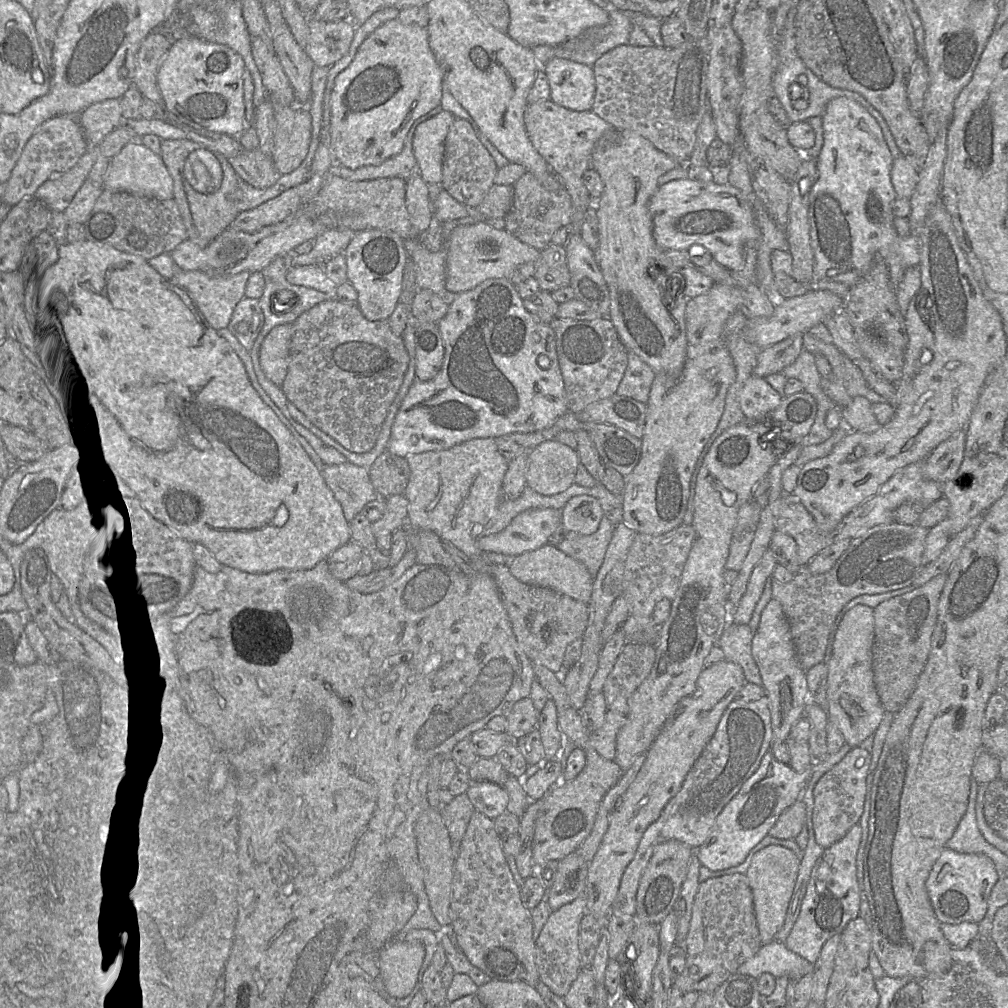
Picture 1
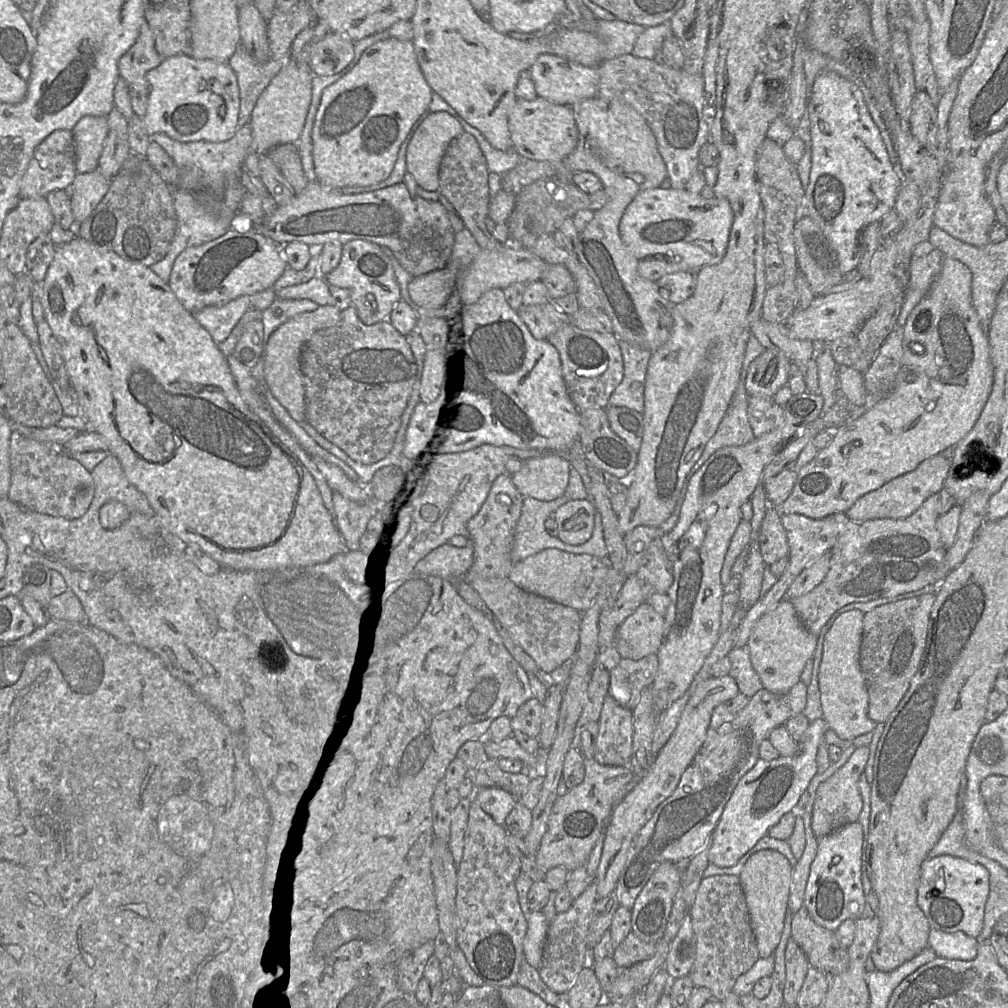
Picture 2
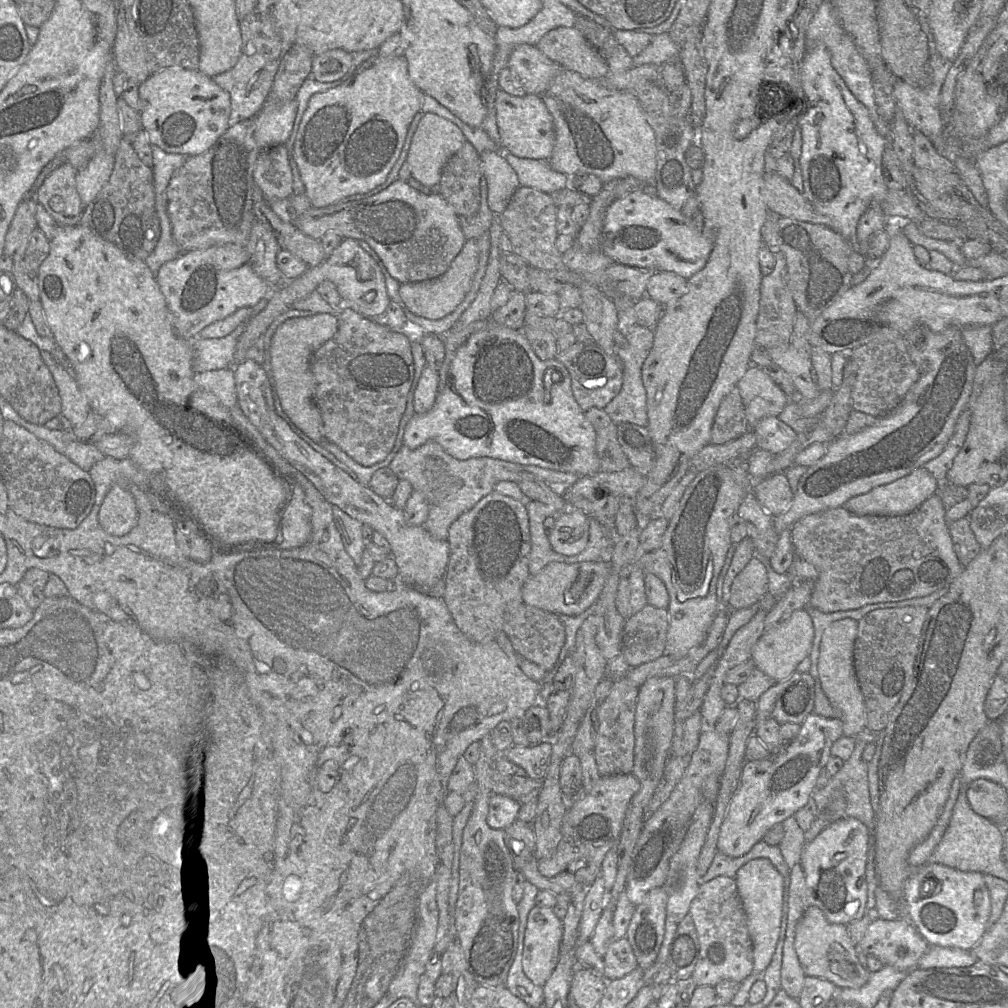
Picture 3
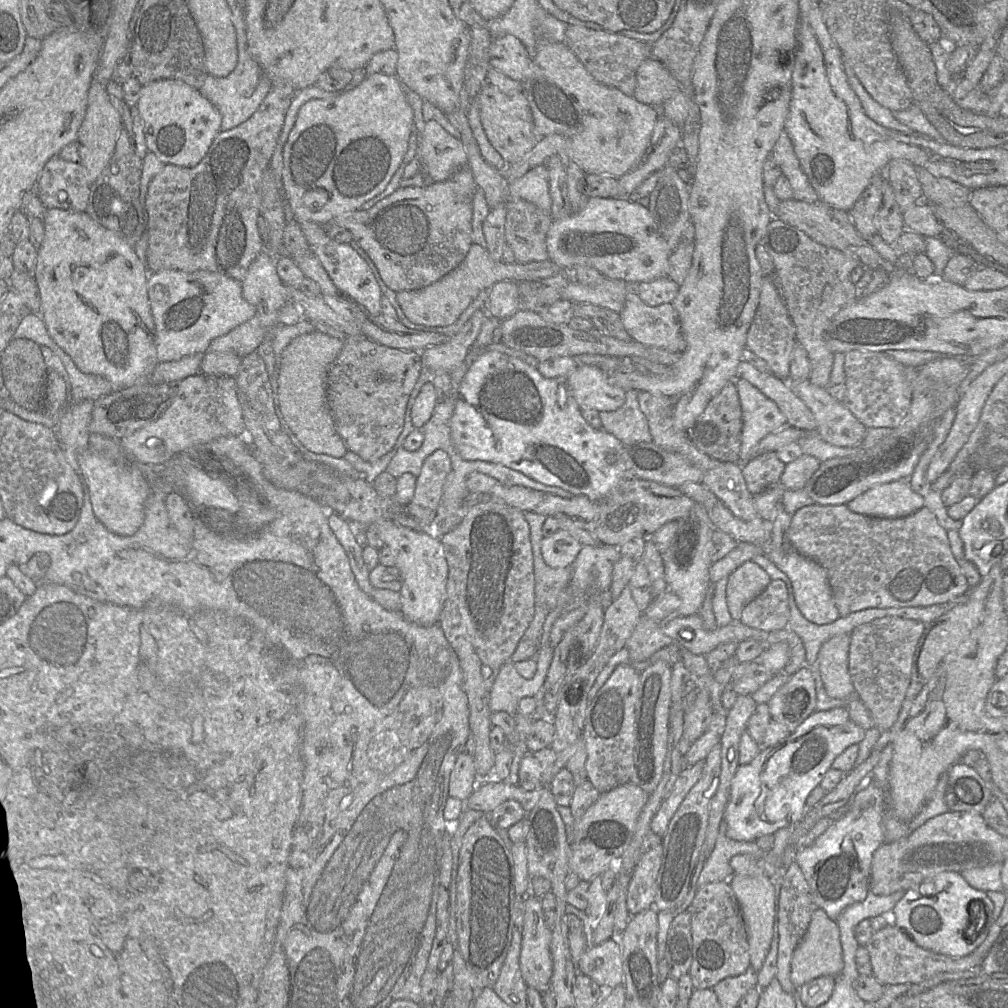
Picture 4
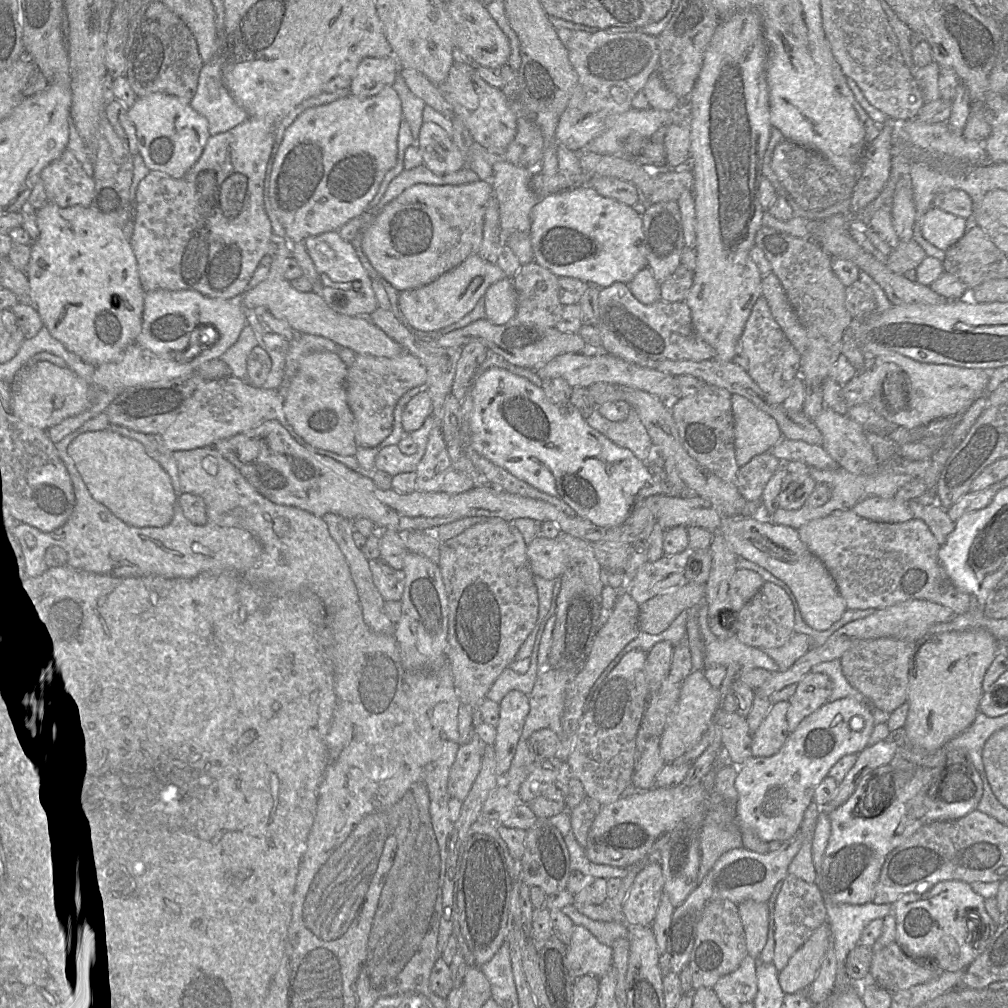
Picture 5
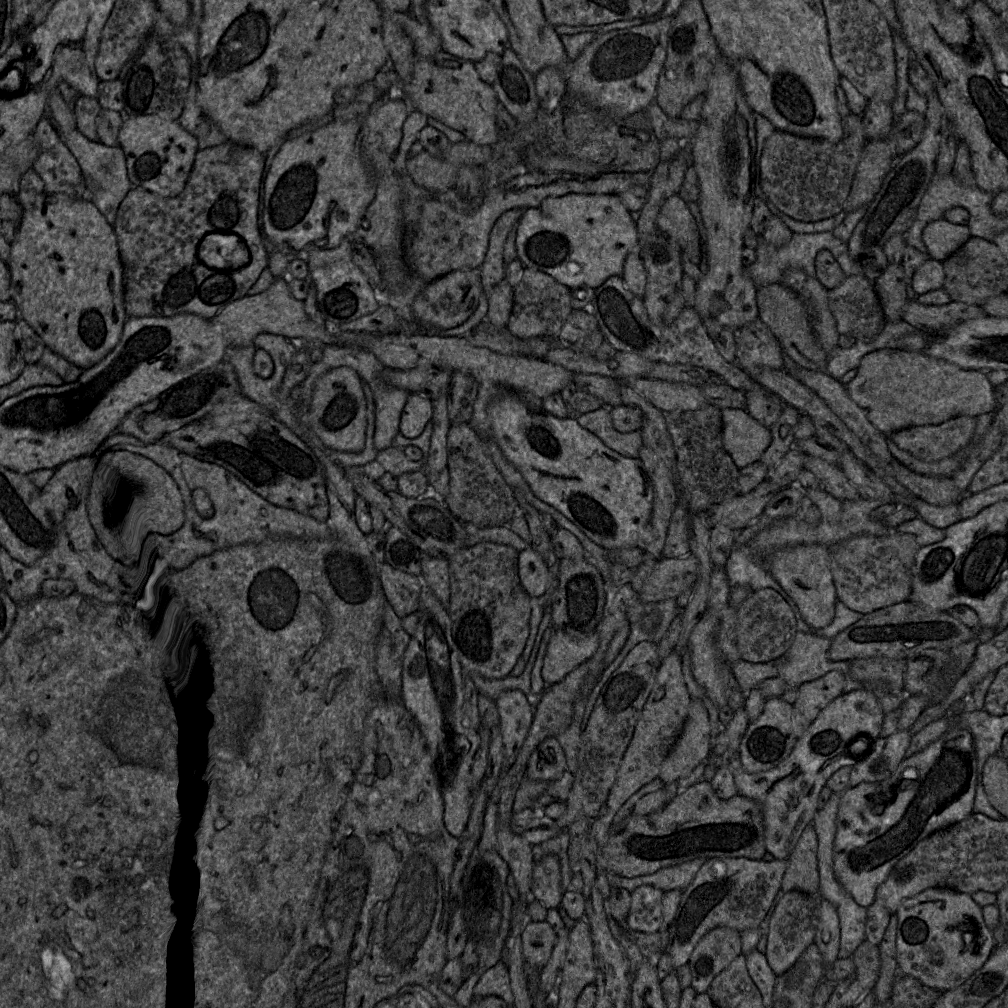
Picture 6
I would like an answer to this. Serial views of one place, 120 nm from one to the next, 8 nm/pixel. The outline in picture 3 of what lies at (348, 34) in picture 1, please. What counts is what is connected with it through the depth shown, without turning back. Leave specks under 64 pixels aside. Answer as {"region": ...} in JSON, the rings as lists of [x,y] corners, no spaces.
{"region":[[[341,48],[331,49],[315,55],[310,77],[319,82],[334,82],[341,79],[350,69],[353,53]]]}

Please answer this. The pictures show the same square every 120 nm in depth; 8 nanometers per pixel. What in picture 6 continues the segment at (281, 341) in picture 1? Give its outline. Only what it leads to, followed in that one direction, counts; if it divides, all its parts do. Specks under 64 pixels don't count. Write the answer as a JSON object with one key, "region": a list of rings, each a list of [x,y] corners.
{"region":[[[341,366],[324,373],[316,382],[309,407],[309,427],[328,448],[360,452],[365,445],[366,400],[362,380],[355,370]]]}

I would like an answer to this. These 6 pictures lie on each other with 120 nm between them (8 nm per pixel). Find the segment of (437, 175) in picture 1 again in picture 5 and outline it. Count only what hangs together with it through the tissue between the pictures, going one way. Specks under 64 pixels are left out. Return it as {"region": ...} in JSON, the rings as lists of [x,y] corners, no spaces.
{"region":[[[423,123],[417,139],[423,164],[436,175],[446,175],[461,170],[466,165],[459,148],[444,129],[435,123]]]}

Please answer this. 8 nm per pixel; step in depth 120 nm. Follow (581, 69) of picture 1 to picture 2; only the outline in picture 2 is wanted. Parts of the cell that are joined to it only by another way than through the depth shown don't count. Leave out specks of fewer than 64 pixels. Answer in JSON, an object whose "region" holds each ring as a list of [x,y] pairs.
{"region":[[[541,54],[528,70],[534,82],[539,97],[548,101],[572,106],[581,101],[597,96],[600,86],[600,72],[598,67],[588,67],[567,60],[554,54]]]}

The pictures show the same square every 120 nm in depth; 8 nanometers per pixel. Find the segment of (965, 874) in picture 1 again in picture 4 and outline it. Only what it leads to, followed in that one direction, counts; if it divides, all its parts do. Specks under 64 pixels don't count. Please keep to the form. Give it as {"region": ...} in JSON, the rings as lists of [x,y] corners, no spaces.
{"region":[[[946,871],[935,875],[941,877],[929,883],[927,888],[919,887],[905,892],[890,913],[891,922],[904,930],[920,947],[951,957],[964,957],[972,954],[982,944],[974,938],[981,936],[993,917],[994,905],[987,892],[972,887],[960,873]]]}

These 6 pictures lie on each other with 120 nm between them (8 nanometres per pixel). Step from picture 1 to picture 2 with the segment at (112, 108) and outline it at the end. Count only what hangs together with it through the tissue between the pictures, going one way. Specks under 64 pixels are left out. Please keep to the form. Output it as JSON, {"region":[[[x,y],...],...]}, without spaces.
{"region":[[[86,115],[75,125],[72,132],[77,173],[83,174],[97,168],[108,131],[107,116]]]}

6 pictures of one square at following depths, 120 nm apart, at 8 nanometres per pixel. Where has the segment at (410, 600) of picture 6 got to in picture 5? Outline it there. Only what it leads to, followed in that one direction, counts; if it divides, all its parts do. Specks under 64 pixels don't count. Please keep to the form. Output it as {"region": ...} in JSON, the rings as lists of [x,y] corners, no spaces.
{"region":[[[381,557],[369,561],[369,566],[384,601],[401,601],[406,580],[404,571],[392,568]]]}

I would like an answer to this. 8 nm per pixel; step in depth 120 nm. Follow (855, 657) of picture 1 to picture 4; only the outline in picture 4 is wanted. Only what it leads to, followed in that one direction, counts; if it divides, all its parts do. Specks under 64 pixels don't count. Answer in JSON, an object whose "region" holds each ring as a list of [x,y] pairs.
{"region":[[[850,634],[836,635],[823,643],[818,653],[817,669],[829,696],[839,699],[857,697],[849,673]]]}

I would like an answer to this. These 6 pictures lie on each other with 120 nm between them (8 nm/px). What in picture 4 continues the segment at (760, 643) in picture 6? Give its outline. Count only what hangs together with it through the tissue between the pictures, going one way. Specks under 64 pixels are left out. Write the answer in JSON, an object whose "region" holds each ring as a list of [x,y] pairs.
{"region":[[[772,580],[742,611],[740,622],[765,634],[789,627],[790,609],[785,582]]]}

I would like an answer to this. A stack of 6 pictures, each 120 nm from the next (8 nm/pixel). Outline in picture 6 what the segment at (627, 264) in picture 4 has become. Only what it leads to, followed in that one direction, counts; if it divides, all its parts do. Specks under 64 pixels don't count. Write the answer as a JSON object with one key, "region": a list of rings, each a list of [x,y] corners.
{"region":[[[579,193],[550,196],[538,206],[527,208],[517,223],[515,241],[517,258],[524,267],[542,271],[568,288],[585,284],[593,289],[602,285],[610,276],[622,275],[626,256],[637,243],[636,221],[619,195]]]}

